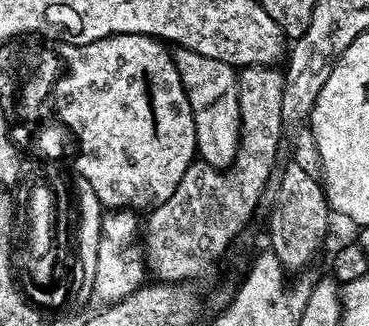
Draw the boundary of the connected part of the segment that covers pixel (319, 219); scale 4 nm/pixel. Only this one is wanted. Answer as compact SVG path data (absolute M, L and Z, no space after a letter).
M292 161L286 165L275 191L269 217L269 247L286 270L293 271L305 266L322 245L329 227L331 210L318 178L307 174Z

